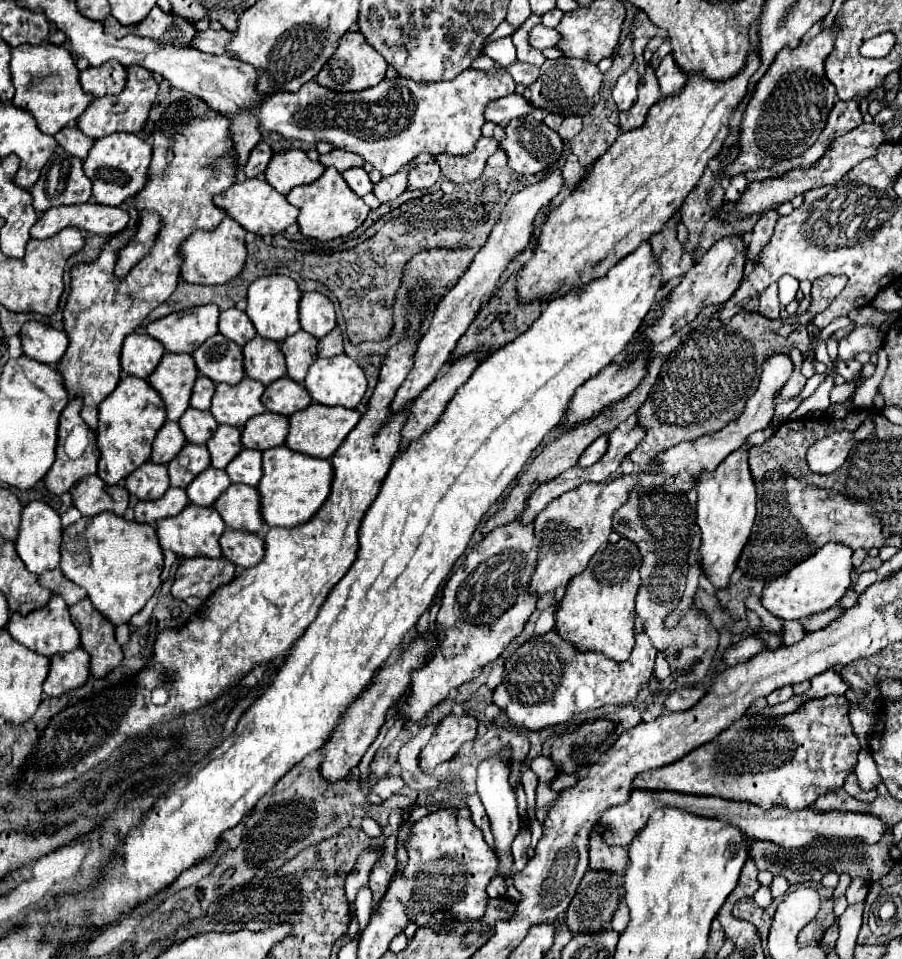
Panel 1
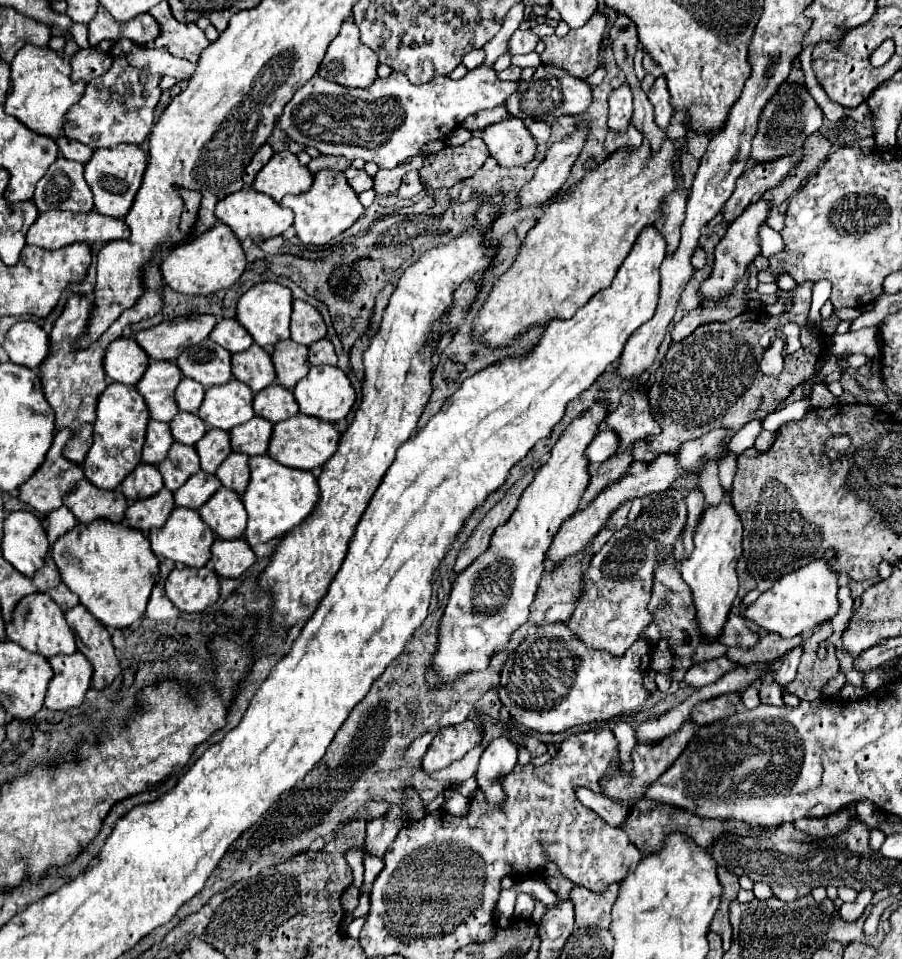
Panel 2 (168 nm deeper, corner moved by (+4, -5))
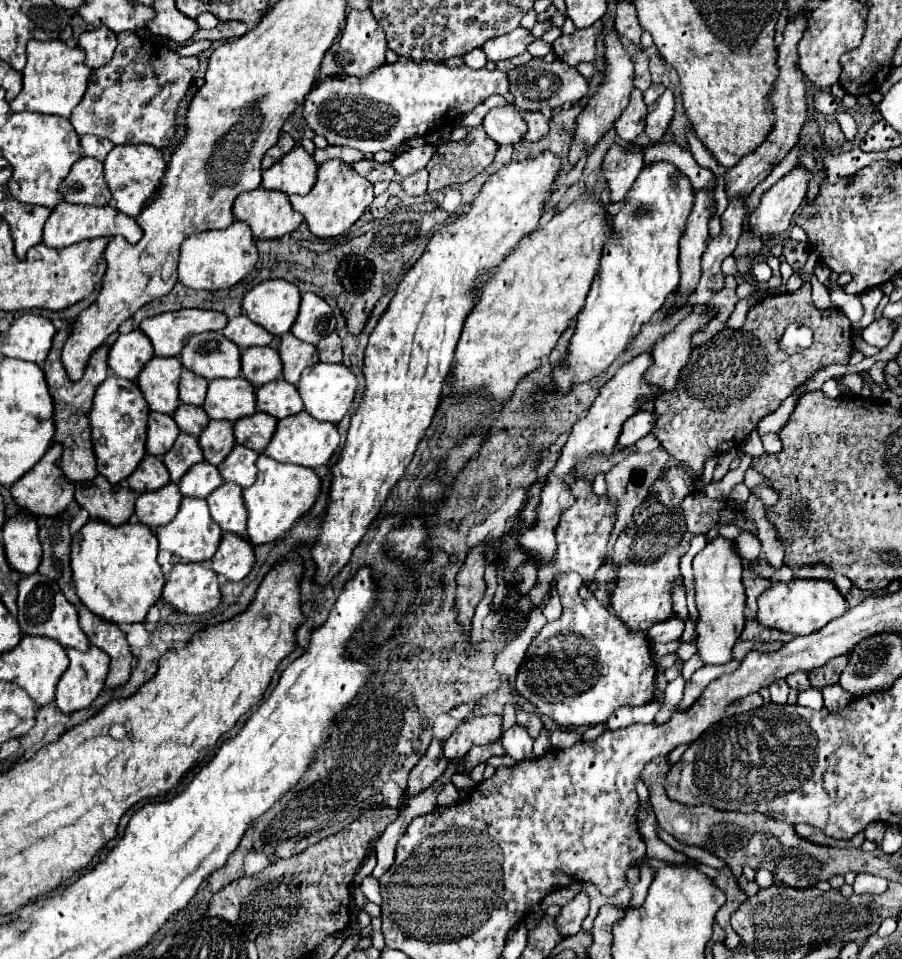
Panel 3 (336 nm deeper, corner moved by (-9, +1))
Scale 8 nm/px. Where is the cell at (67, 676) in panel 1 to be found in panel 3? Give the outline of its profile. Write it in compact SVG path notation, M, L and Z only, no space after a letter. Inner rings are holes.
M90 647L88 651L68 649L70 667L58 681L56 705L62 713L74 713L86 709L102 691L110 657L98 649Z

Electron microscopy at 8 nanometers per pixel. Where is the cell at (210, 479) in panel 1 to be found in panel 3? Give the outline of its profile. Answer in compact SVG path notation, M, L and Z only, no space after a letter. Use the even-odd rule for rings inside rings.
M206 461L192 465L178 481L178 489L184 497L200 497L200 499L206 499L220 485L222 477L218 469L214 465L208 465Z

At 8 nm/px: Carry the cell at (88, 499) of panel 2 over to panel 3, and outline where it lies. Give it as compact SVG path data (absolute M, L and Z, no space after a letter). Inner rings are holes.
M102 475L90 483L78 483L74 501L90 513L92 519L106 521L110 525L126 523L134 513L136 493L126 485L110 485Z

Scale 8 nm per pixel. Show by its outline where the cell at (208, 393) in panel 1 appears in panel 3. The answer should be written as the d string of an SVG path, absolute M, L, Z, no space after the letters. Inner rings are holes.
M184 369L180 375L178 391L181 403L202 405L202 399L206 397L206 391L208 391L208 381L204 377L198 377L198 375Z

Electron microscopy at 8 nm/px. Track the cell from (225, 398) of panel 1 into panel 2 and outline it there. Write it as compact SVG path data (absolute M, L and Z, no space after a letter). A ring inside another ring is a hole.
M231 379L229 383L225 385L217 385L217 387L211 387L207 389L205 393L205 399L203 399L203 405L199 407L199 417L209 425L209 427L217 427L217 429L223 429L223 431L231 431L235 425L241 425L249 419L255 417L253 413L253 391L249 385L237 381L237 379Z

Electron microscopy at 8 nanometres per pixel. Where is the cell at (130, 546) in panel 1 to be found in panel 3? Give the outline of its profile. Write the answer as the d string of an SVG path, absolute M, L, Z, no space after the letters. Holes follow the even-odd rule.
M90 519L72 539L72 571L82 605L116 625L142 623L164 587L164 575L156 555L158 539L148 525L122 523L112 527L104 521Z

